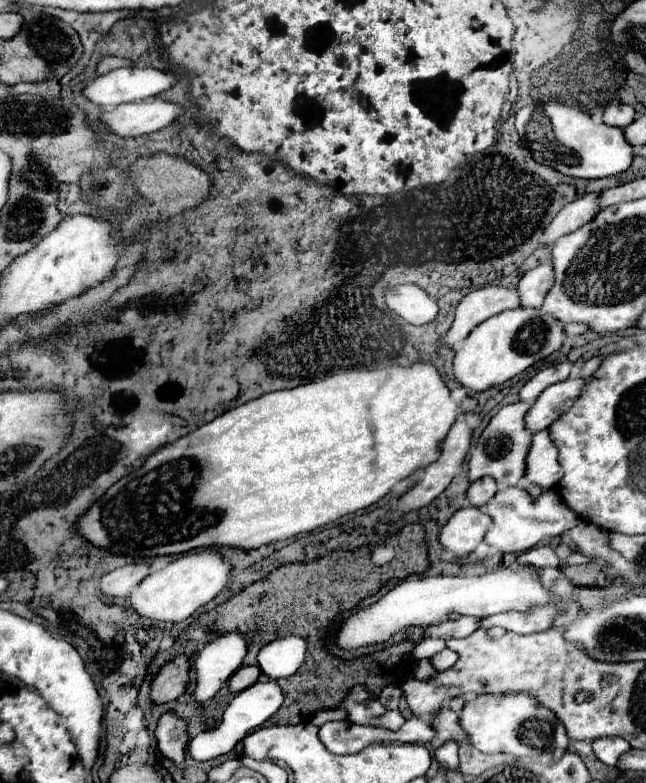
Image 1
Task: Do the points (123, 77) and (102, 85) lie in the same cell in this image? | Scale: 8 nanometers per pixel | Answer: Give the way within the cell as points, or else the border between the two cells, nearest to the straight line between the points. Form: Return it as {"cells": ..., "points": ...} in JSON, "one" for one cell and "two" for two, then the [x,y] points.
{"cells":"one","points":[[112,79]]}

